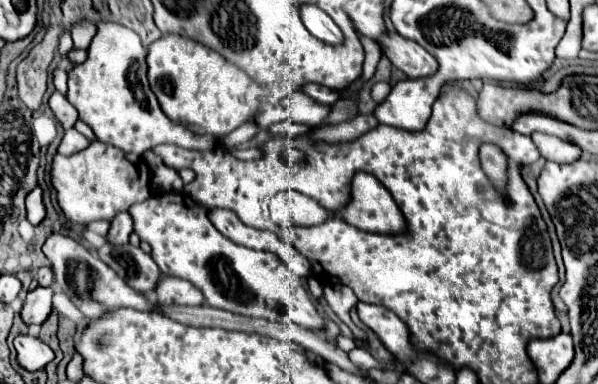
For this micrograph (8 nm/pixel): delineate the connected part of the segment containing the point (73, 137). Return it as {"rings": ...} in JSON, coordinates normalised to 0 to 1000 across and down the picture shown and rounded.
{"rings":[[[114,336],[104,357],[104,372],[97,383],[97,398],[104,404],[120,404],[127,393],[137,393],[151,378],[151,362],[144,362],[137,346],[130,346],[127,336]]]}

